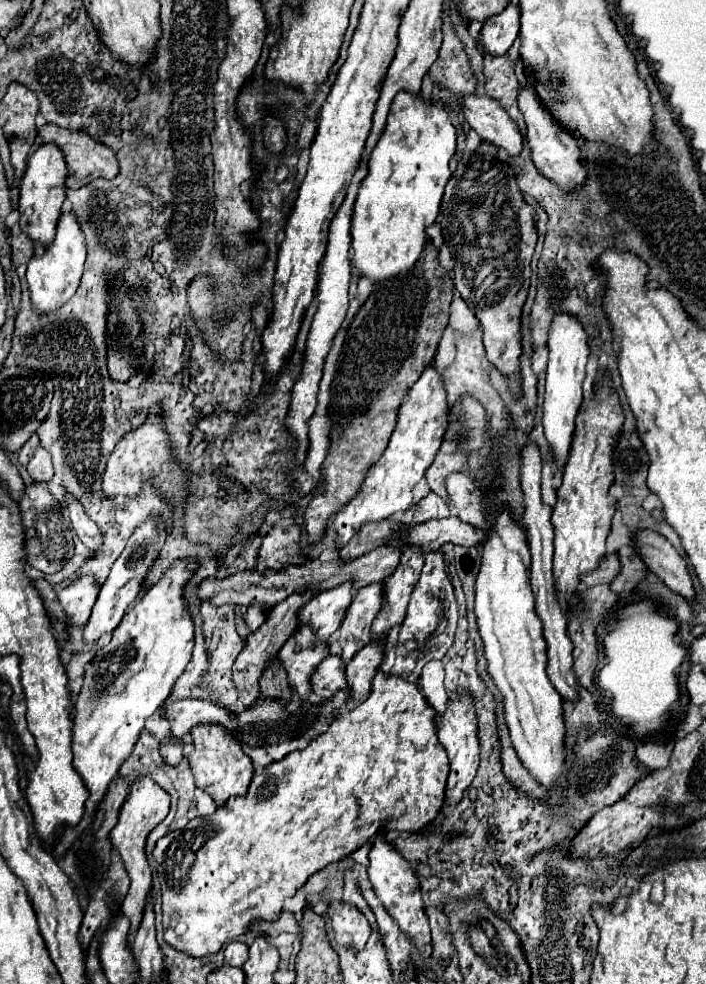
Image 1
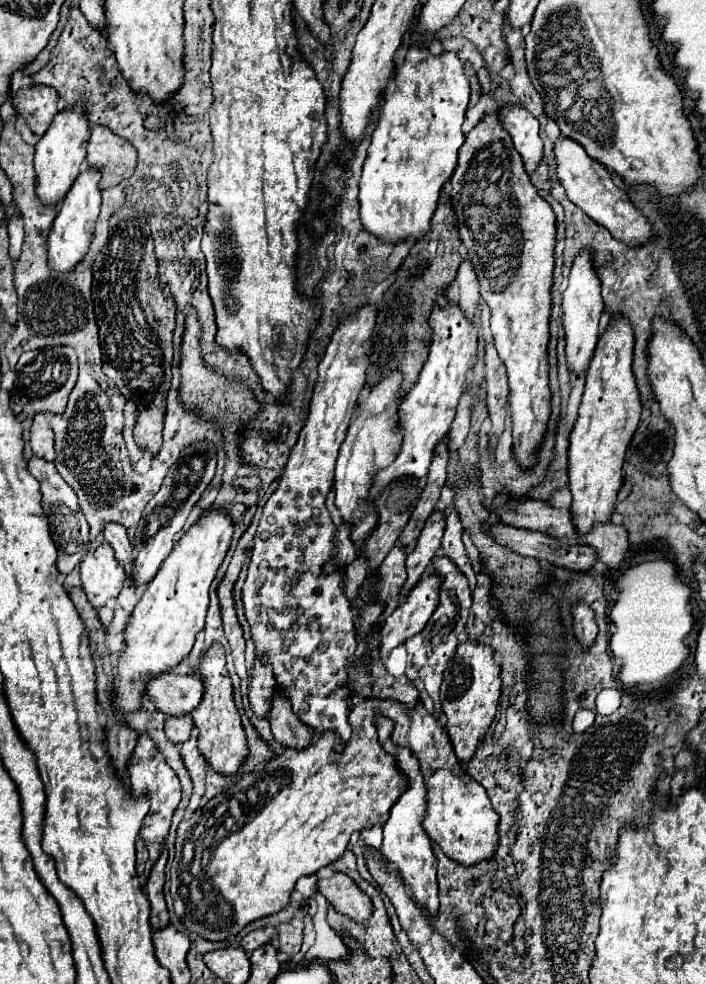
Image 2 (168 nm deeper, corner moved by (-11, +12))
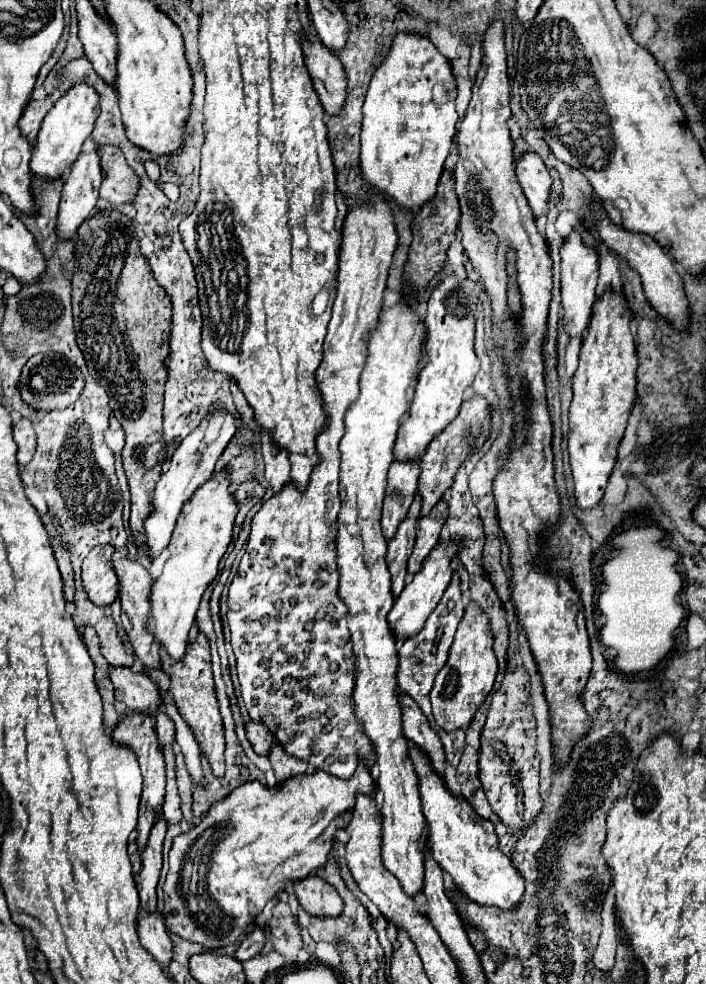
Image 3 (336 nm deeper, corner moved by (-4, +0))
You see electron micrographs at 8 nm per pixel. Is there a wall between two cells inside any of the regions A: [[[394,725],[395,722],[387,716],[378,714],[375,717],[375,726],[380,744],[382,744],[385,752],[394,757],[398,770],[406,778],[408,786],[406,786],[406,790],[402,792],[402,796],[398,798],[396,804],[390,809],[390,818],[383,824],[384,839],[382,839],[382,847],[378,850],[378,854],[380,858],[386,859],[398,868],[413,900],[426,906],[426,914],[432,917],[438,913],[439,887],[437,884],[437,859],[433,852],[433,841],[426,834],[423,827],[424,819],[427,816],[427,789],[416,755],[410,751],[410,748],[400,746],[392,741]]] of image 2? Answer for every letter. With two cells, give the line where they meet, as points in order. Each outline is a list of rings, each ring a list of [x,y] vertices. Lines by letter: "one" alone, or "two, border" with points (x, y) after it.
A: one

